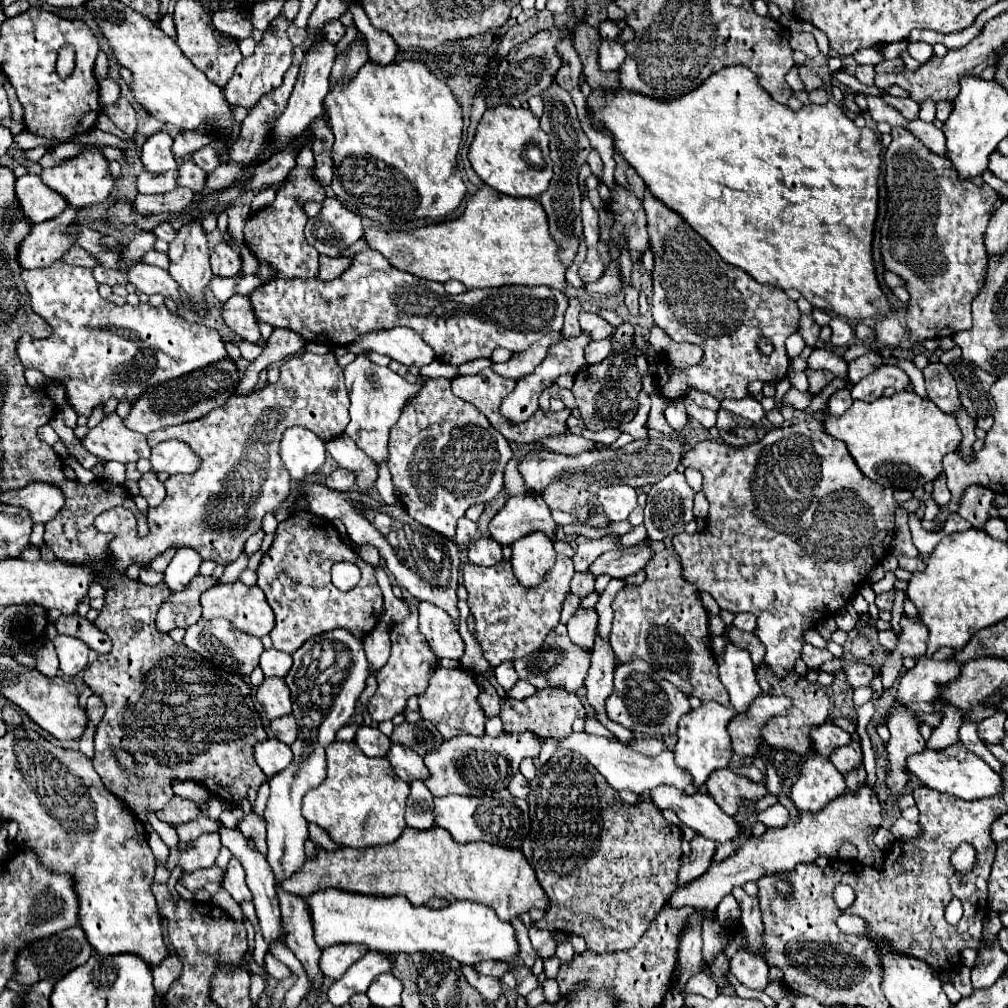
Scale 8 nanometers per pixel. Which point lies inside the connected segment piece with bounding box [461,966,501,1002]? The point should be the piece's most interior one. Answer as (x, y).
(489, 987)

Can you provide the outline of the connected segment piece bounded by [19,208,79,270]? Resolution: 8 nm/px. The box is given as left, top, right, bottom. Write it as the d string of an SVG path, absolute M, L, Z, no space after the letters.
M67 208L61 216L37 224L31 234L19 246L21 268L43 268L59 260L71 246L73 240L63 234L69 224L79 222L75 208Z

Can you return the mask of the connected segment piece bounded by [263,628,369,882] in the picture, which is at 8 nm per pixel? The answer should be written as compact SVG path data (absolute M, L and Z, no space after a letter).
M335 628L333 632L323 632L319 636L313 636L297 652L293 652L293 666L291 666L285 682L291 688L293 716L297 720L299 736L291 744L291 752L293 752L291 766L287 766L285 770L281 770L279 774L269 778L271 796L267 800L267 808L263 814L267 820L267 846L269 846L267 862L273 868L277 882L283 878L289 878L295 870L301 868L301 864L305 860L305 840L309 838L309 832L307 832L307 820L301 814L301 800L307 794L307 790L311 790L323 782L323 778L325 778L325 746L331 744L331 740L335 740L337 730L343 728L349 722L349 718L353 716L357 698L365 690L367 676L369 676L369 660L365 654L363 640L343 628Z

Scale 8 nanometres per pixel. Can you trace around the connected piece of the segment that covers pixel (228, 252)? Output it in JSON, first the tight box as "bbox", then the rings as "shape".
{"bbox":[211,242,241,278],"shape":[[[225,242],[217,244],[211,252],[211,268],[213,274],[219,278],[235,278],[239,274],[241,260],[237,252],[233,252]]]}

